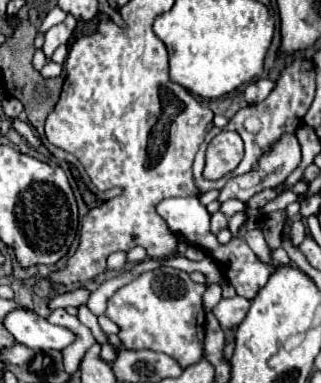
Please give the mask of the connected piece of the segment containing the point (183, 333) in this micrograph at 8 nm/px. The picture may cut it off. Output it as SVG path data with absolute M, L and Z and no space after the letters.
M159 267L145 271L107 301L105 315L121 327L121 341L125 349L151 349L165 353L179 361L181 367L189 367L203 357L203 333L205 333L205 309L203 297L205 285L193 283L185 271L173 267Z

